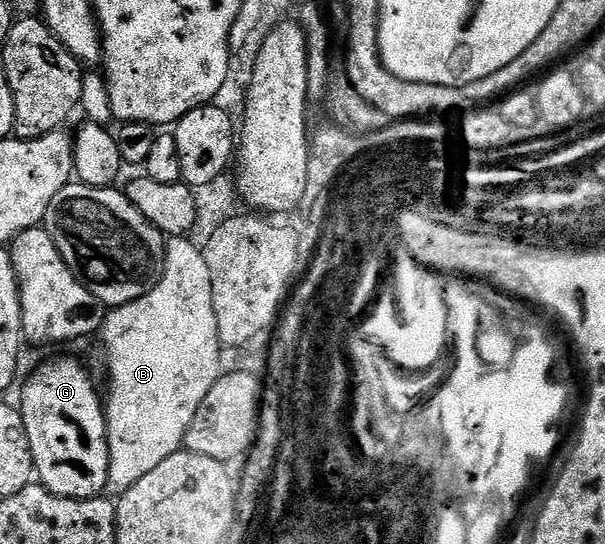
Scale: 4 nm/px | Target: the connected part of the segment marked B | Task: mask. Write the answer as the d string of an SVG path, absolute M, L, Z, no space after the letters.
M186 236L169 237L160 282L136 302L111 309L101 326L101 336L107 352L106 364L110 367L110 397L107 395L104 400L110 451L109 487L121 494L136 486L144 474L156 470L164 458L172 458L172 454L185 445L188 426L192 426L200 402L208 398L208 390L212 390L220 375L218 363L224 349L220 345L215 306L212 304L211 274L201 247Z

